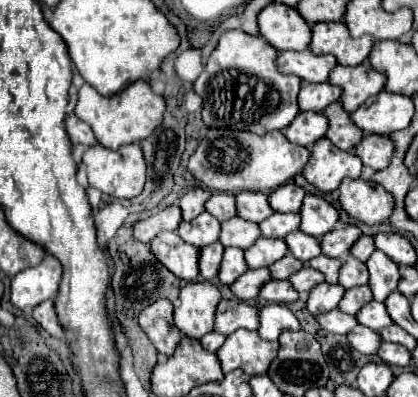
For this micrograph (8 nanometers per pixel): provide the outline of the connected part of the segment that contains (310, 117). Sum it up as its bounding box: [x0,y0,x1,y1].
[285,112,329,146]

